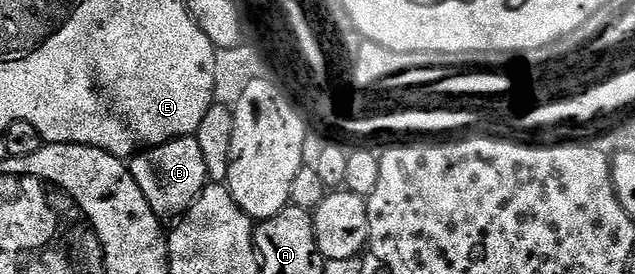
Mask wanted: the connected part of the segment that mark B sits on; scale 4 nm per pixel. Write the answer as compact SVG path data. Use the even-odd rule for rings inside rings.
M196 136L180 137L140 150L128 162L128 167L135 183L139 183L139 191L143 191L143 199L147 199L151 211L155 211L158 221L162 223L173 223L180 219L209 181L207 163L203 163L203 150Z

